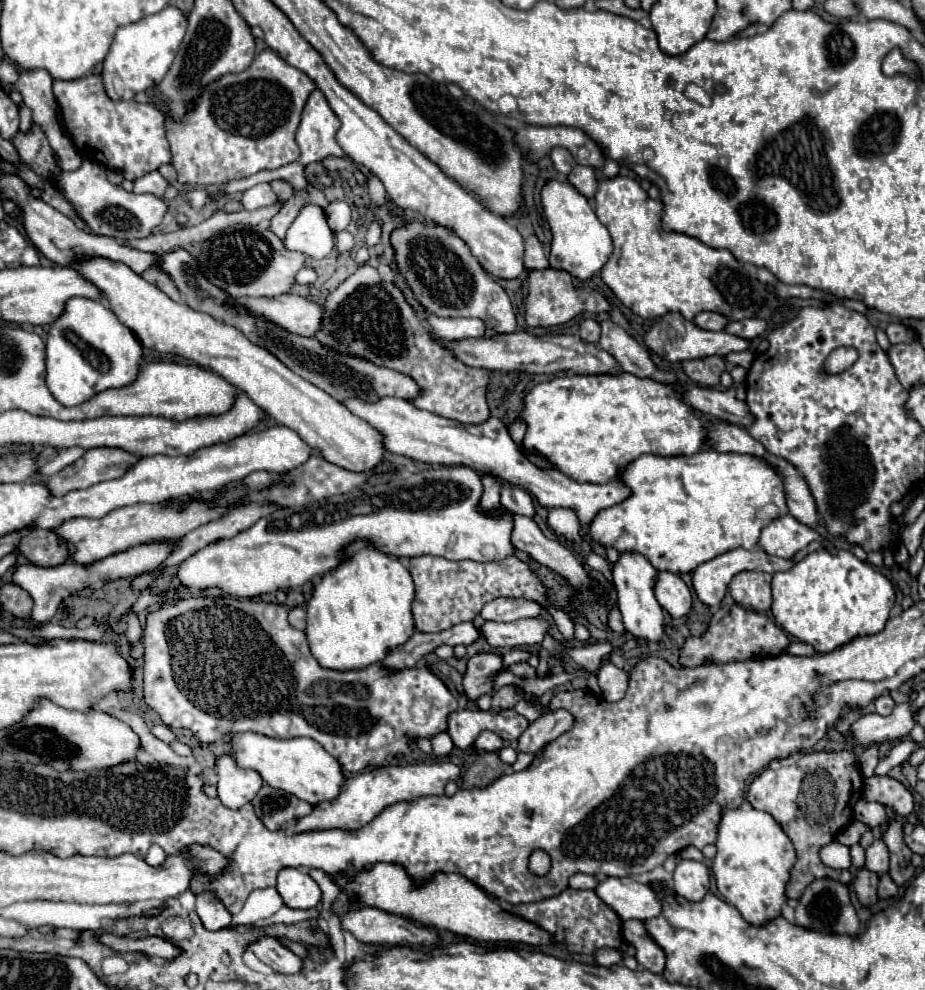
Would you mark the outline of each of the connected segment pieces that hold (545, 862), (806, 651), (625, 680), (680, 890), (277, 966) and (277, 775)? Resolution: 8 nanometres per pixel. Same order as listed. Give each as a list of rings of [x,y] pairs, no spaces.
[[[533,850],[529,856],[529,870],[537,876],[545,876],[551,868],[551,858],[545,850]]]
[[[793,642],[787,652],[793,654],[793,656],[817,656],[817,654],[819,654],[815,648],[811,648],[811,646],[805,644],[805,642]]]
[[[605,662],[599,672],[597,672],[597,678],[599,678],[599,686],[601,686],[601,692],[603,692],[603,698],[607,702],[617,702],[625,696],[627,692],[627,684],[629,684],[629,676],[613,666],[611,662]]]
[[[681,860],[673,872],[673,890],[691,902],[701,902],[709,892],[707,866],[695,860]]]
[[[261,938],[255,944],[249,946],[249,950],[267,966],[271,966],[275,972],[281,974],[297,974],[303,970],[303,960],[295,956],[287,946],[283,946],[275,938]]]
[[[245,732],[237,740],[233,740],[233,756],[241,768],[253,768],[261,774],[261,778],[279,790],[285,790],[297,796],[311,806],[321,802],[333,802],[337,794],[341,794],[341,782],[345,782],[345,774],[341,764],[325,752],[319,742],[311,738],[269,738],[255,732]]]

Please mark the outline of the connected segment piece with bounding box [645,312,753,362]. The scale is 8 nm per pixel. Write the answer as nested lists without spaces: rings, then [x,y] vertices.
[[[669,312],[663,318],[659,318],[653,328],[645,334],[645,344],[651,352],[671,360],[671,362],[683,362],[683,360],[693,360],[693,358],[705,358],[705,356],[727,356],[729,352],[743,352],[749,350],[753,340],[747,338],[737,338],[729,334],[727,330],[711,332],[711,330],[701,330],[695,322],[685,320],[679,312]]]

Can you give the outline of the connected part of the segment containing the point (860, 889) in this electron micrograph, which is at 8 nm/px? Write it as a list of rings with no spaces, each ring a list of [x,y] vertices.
[[[859,868],[857,876],[853,878],[853,890],[855,890],[861,906],[877,904],[877,884],[879,884],[877,872],[871,872],[867,868]]]

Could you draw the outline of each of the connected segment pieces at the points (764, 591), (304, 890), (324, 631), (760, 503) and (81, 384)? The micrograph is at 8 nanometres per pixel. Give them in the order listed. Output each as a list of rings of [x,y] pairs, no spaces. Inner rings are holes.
[[[739,572],[729,584],[729,592],[737,604],[755,612],[767,612],[771,608],[771,574]]]
[[[285,868],[277,876],[277,892],[285,906],[309,910],[321,902],[321,890],[317,882],[301,868]]]
[[[353,542],[345,550],[345,562],[315,584],[307,602],[305,634],[311,654],[331,670],[355,670],[381,662],[413,634],[413,598],[413,578],[401,560],[373,550],[369,542]]]
[[[701,450],[693,456],[643,454],[629,462],[619,478],[629,482],[633,498],[621,502],[621,506],[601,510],[601,514],[593,518],[593,526],[589,526],[591,540],[603,548],[615,548],[621,554],[633,550],[645,556],[657,570],[673,574],[693,572],[699,564],[741,546],[745,550],[755,548],[761,528],[789,512],[781,476],[767,462],[747,454],[723,454],[715,450]]]
[[[71,298],[65,304],[65,312],[53,322],[47,338],[47,386],[51,394],[57,398],[63,406],[79,406],[81,402],[87,402],[93,398],[93,394],[99,394],[109,388],[123,388],[137,380],[139,374],[139,362],[143,358],[143,346],[139,344],[137,336],[119,322],[119,318],[99,300],[89,298]]]

